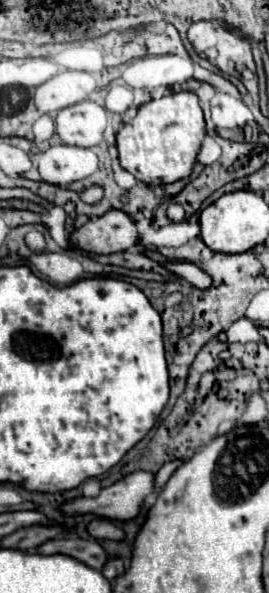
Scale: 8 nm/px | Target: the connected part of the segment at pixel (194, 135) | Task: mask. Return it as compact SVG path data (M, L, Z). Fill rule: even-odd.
M179 92L143 104L137 116L117 132L117 150L121 166L129 170L137 180L147 184L153 182L169 184L187 178L191 174L203 138L205 138L205 120L197 94Z

